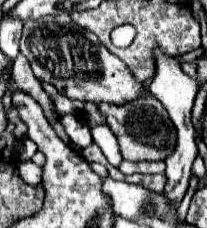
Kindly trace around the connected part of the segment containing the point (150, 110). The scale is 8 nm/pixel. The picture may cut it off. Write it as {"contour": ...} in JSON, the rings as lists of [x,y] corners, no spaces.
{"contour":[[[145,94],[125,106],[115,106],[115,104],[99,104],[101,114],[105,114],[107,124],[111,132],[117,136],[121,154],[129,162],[159,162],[171,156],[175,150],[175,126],[171,124],[171,118],[167,116],[167,110],[163,104],[153,96]]]}

